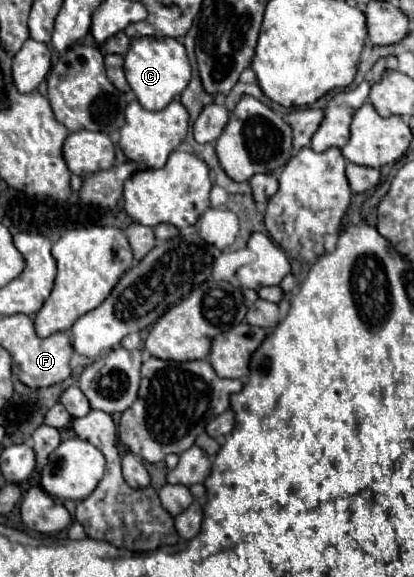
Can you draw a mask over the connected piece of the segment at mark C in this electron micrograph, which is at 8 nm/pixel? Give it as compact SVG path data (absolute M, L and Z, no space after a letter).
M141 37L131 41L129 53L125 55L125 75L137 101L147 111L161 111L187 87L191 79L191 65L181 41L169 37L163 39Z

